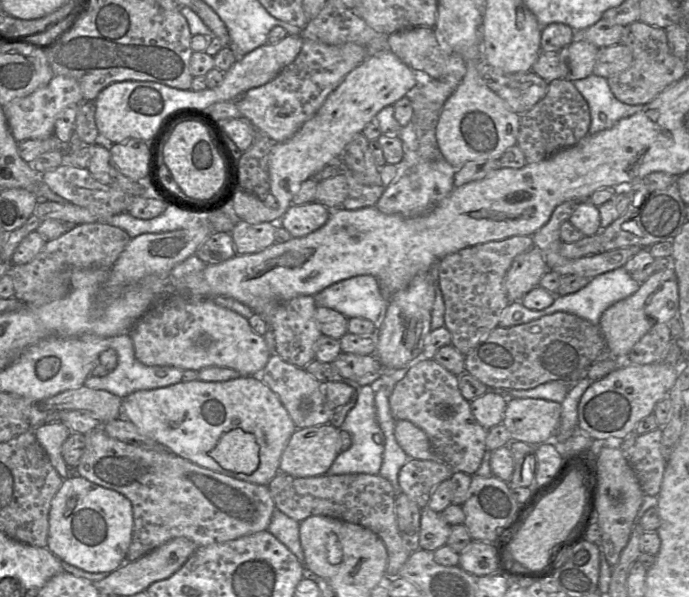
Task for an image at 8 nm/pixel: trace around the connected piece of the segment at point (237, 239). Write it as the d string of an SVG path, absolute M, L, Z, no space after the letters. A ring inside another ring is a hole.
M236 221L230 231L236 254L254 254L273 245L277 228L278 223L250 224L245 221Z

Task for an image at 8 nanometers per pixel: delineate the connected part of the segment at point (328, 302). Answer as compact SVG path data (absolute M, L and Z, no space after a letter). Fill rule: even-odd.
M358 275L339 281L314 295L317 307L336 310L350 318L363 318L379 324L384 318L386 300L379 281L372 275Z

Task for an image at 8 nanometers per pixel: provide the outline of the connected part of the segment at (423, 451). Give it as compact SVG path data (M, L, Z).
M397 420L395 437L409 458L440 461L433 451L425 432L410 421Z

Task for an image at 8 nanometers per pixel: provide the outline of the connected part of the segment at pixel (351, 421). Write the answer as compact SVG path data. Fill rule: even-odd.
M361 386L358 400L354 408L347 414L341 427L350 433L352 445L348 450L341 451L326 475L370 474L377 475L382 466L385 437L376 419L375 408L376 386Z

